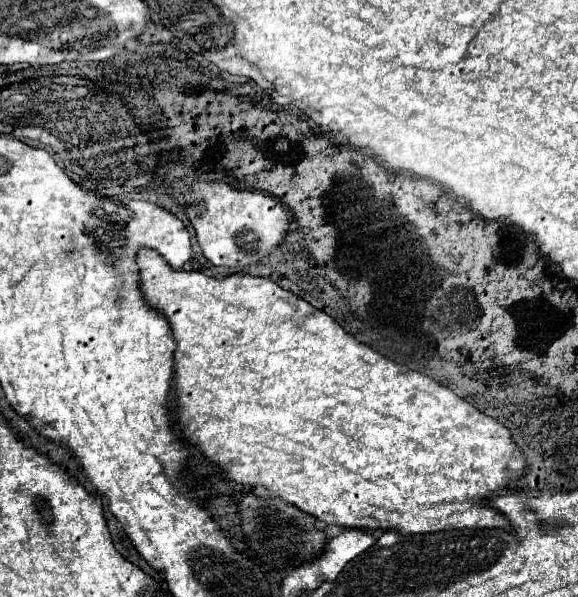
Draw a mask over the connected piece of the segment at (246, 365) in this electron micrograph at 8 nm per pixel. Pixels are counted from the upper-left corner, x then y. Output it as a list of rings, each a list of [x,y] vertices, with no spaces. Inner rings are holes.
[[[139,249],[139,251],[137,251],[137,265],[139,265],[139,289],[141,289],[143,299],[151,305],[151,309],[159,311],[159,313],[169,321],[171,331],[173,331],[173,339],[175,339],[175,343],[177,343],[175,357],[173,357],[173,387],[175,387],[175,401],[177,401],[177,403],[175,403],[175,411],[173,411],[173,413],[175,413],[175,429],[183,435],[183,439],[185,439],[187,443],[191,443],[191,445],[193,445],[195,449],[199,449],[209,461],[213,461],[217,467],[221,467],[223,475],[225,475],[229,481],[235,481],[235,483],[241,483],[241,485],[251,485],[251,487],[263,485],[267,491],[277,493],[281,499],[285,499],[287,503],[299,507],[301,511],[305,511],[305,513],[309,513],[309,515],[315,515],[317,519],[321,519],[321,521],[325,521],[325,523],[329,523],[329,525],[339,525],[339,527],[385,529],[385,531],[387,531],[387,529],[393,529],[393,531],[397,531],[397,533],[411,533],[411,535],[413,535],[413,533],[449,531],[449,529],[505,529],[505,531],[511,531],[511,523],[507,521],[507,517],[501,515],[497,509],[493,509],[493,507],[489,505],[491,495],[495,495],[495,493],[499,493],[499,491],[507,491],[515,479],[519,479],[519,477],[525,475],[525,469],[527,469],[527,459],[525,459],[523,451],[515,445],[515,441],[511,439],[511,431],[509,431],[505,425],[501,425],[499,421],[495,421],[495,419],[491,419],[491,417],[479,413],[479,409],[475,409],[471,403],[467,403],[465,399],[457,397],[451,389],[447,389],[445,385],[439,385],[439,383],[433,381],[431,377],[427,377],[427,375],[423,375],[423,373],[419,373],[419,371],[411,371],[411,369],[407,369],[405,365],[395,363],[395,361],[383,357],[381,353],[373,351],[371,347],[359,343],[355,337],[351,337],[349,333],[345,333],[343,327],[341,327],[337,321],[333,321],[327,313],[315,309],[313,305],[309,305],[305,299],[293,295],[291,291],[285,291],[283,287],[279,287],[277,283],[273,283],[273,281],[267,279],[267,277],[253,277],[253,275],[233,273],[233,275],[227,275],[227,277],[223,277],[223,279],[213,279],[213,277],[207,277],[207,275],[203,275],[203,273],[199,273],[199,271],[175,271],[175,269],[171,269],[171,267],[165,263],[165,259],[163,259],[161,255],[159,255],[157,251],[153,251],[153,249]]]

